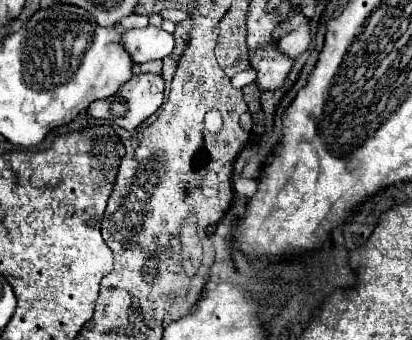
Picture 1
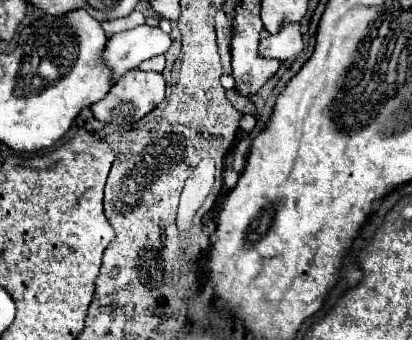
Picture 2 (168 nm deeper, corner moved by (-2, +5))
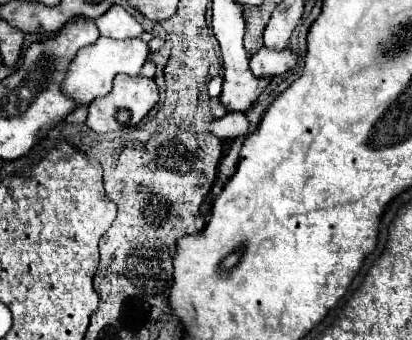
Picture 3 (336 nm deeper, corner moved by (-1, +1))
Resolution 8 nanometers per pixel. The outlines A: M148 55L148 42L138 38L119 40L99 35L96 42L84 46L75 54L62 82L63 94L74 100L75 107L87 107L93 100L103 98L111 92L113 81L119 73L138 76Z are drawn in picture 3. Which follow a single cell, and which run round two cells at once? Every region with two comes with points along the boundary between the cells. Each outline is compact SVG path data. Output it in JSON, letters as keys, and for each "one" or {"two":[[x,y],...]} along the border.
{"A":"one"}

